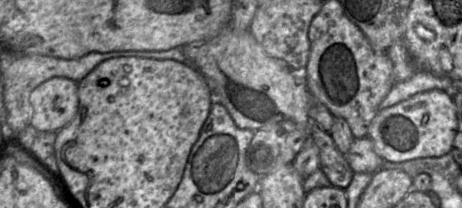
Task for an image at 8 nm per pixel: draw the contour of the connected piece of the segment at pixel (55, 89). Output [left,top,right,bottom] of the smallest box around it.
[30,77,79,132]

